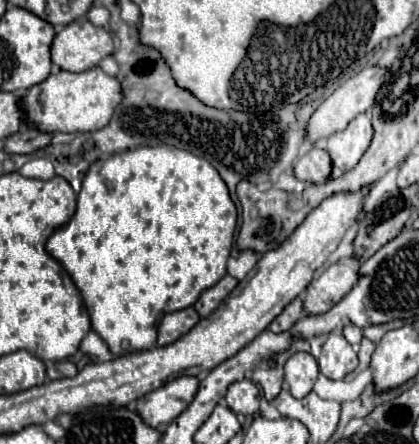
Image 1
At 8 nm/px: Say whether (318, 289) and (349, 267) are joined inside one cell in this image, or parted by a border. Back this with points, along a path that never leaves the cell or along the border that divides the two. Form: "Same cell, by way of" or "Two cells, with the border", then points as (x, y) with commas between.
Same cell, by way of (335, 282)

